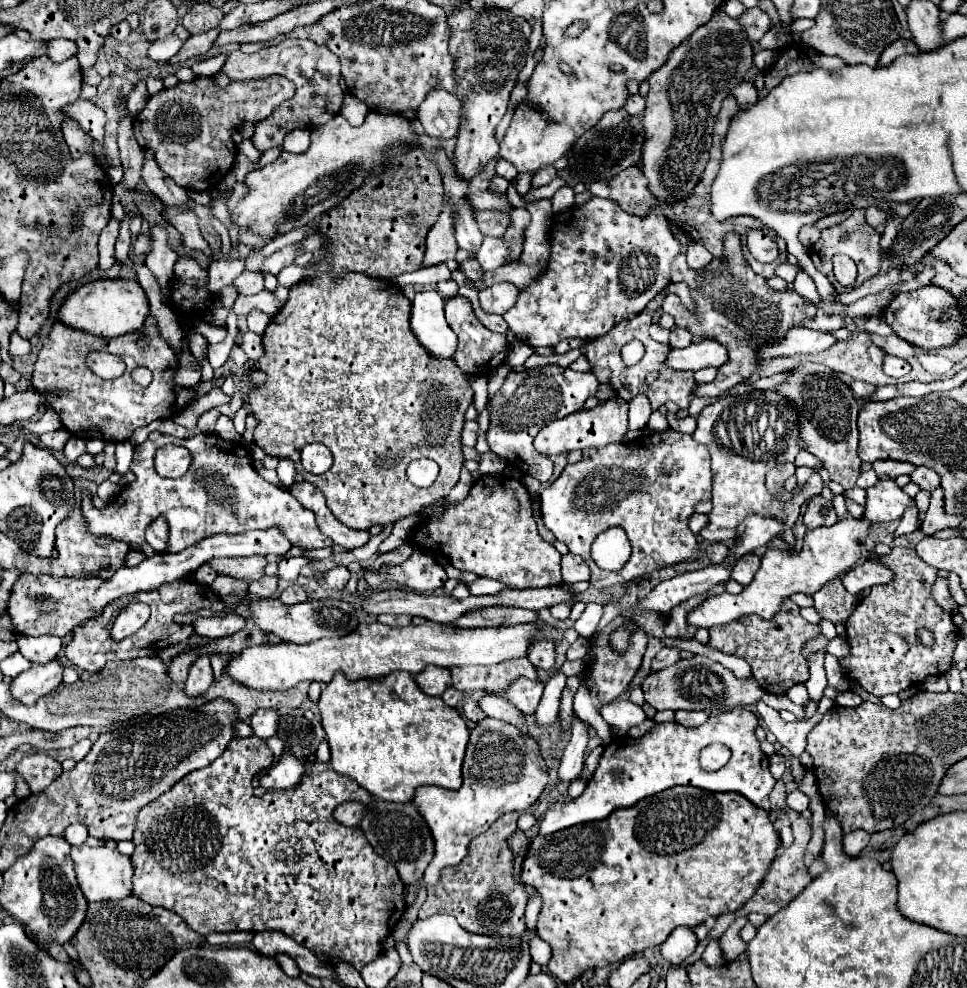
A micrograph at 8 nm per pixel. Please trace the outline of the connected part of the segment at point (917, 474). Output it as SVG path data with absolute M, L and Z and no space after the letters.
M924 466L916 468L916 470L910 474L910 480L912 480L914 484L918 484L920 490L926 490L926 492L932 492L932 490L938 488L938 484L940 484L940 476L938 476L934 470L924 468Z

